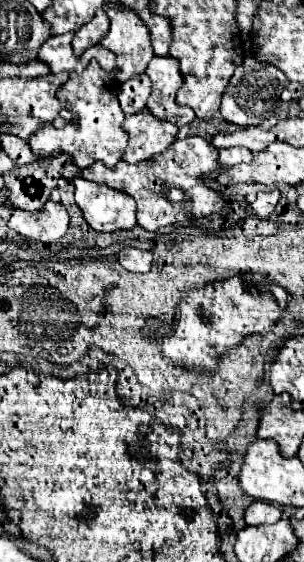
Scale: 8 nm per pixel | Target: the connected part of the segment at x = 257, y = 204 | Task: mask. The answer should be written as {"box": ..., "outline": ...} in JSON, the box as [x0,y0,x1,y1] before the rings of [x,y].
{"box":[251,190,279,218],"outline":[[[273,190],[273,192],[259,192],[257,194],[257,200],[251,204],[253,206],[253,212],[259,216],[259,218],[269,218],[271,212],[275,210],[277,202],[279,202],[279,190]]]}

